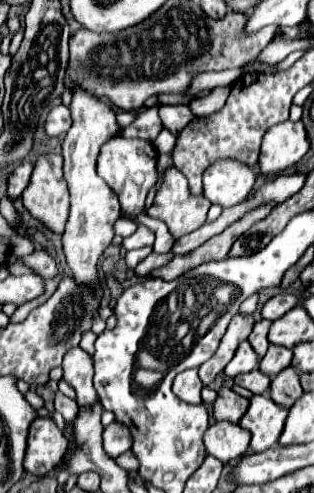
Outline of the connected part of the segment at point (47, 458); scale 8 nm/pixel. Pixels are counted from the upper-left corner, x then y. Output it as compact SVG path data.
M36 418L28 432L24 468L30 474L46 474L62 462L66 450L68 440L56 422L52 418Z

